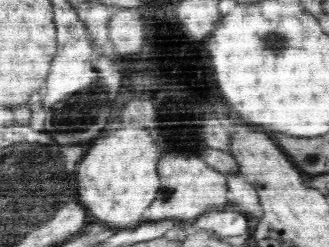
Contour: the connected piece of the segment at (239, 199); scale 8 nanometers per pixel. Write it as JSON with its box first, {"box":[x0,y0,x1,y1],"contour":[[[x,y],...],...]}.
{"box":[227,174,262,219],"contour":[[[227,174],[227,198],[229,205],[237,206],[237,212],[246,214],[253,219],[261,219],[262,208],[257,192],[243,175]]]}

